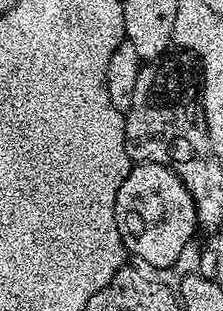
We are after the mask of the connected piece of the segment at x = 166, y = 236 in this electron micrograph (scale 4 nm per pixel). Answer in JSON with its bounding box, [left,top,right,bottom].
[114,161,198,265]

